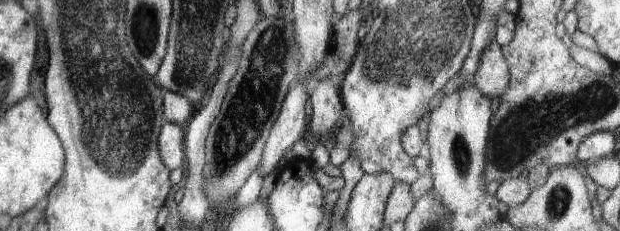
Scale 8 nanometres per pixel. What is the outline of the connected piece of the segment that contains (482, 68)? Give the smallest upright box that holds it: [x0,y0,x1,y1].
[472,38,509,97]

